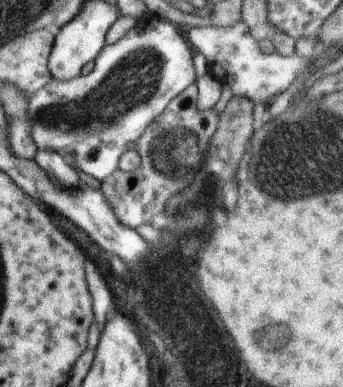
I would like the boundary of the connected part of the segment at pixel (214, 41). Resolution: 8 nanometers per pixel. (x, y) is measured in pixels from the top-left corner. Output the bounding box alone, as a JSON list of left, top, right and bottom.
[188,21,311,106]

